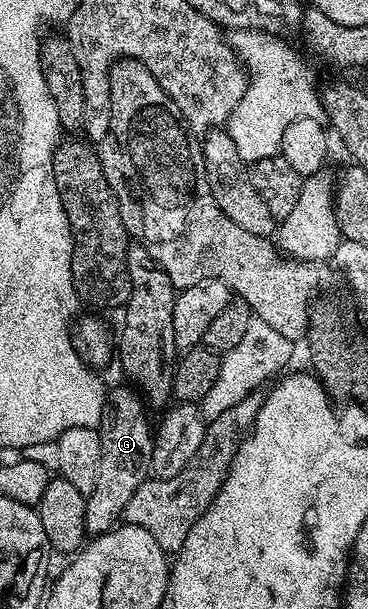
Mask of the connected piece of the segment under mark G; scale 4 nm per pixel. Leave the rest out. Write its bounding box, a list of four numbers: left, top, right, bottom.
[85,387,153,538]

